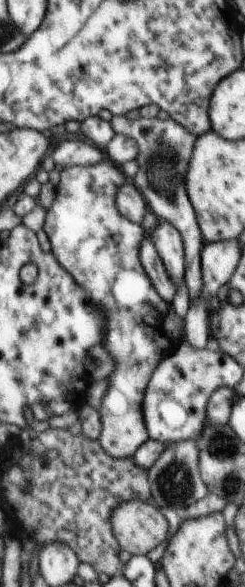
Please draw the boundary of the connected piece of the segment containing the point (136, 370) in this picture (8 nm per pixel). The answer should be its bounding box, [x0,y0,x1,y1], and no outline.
[43,157,182,459]

